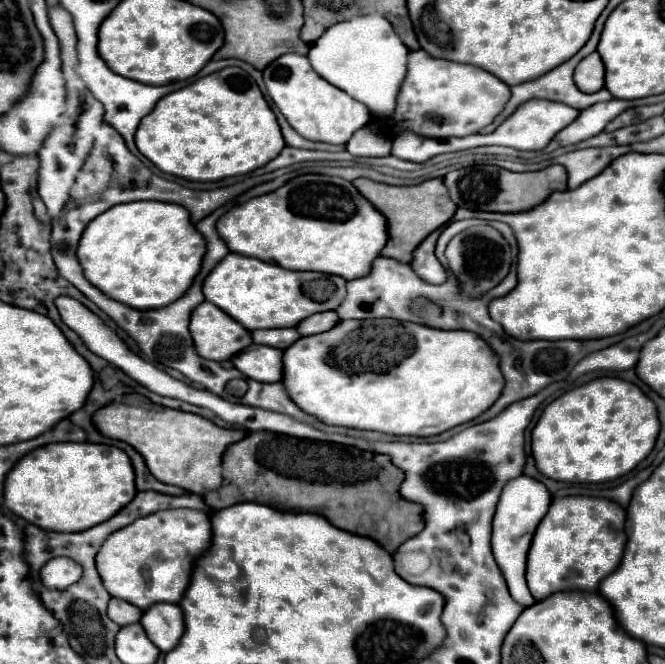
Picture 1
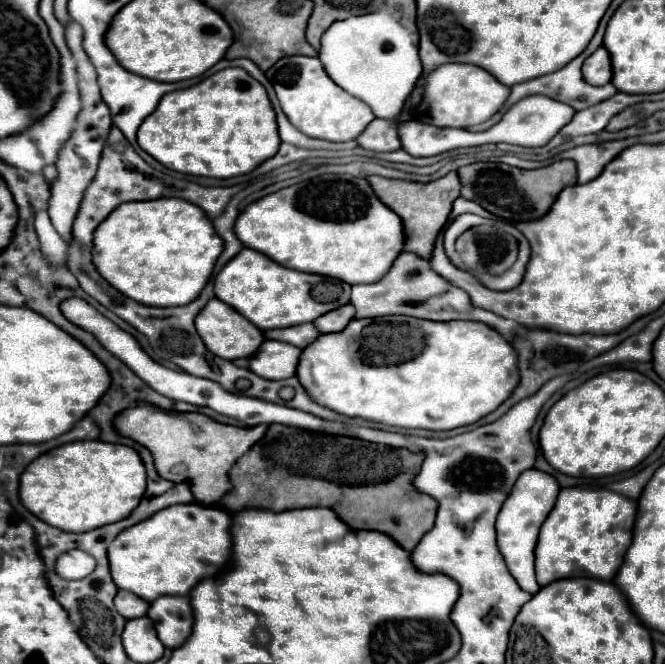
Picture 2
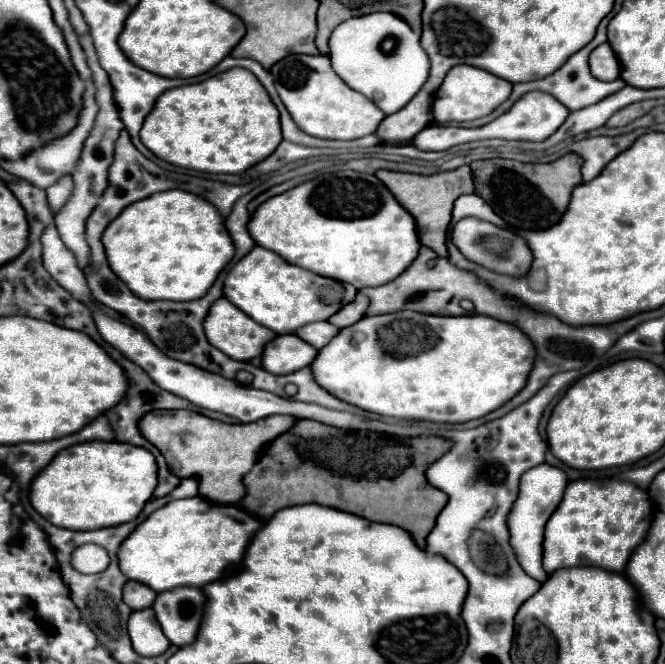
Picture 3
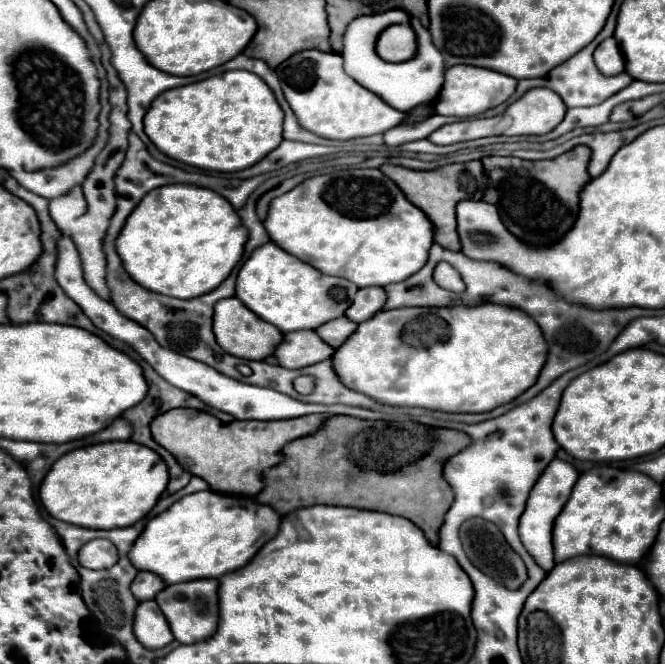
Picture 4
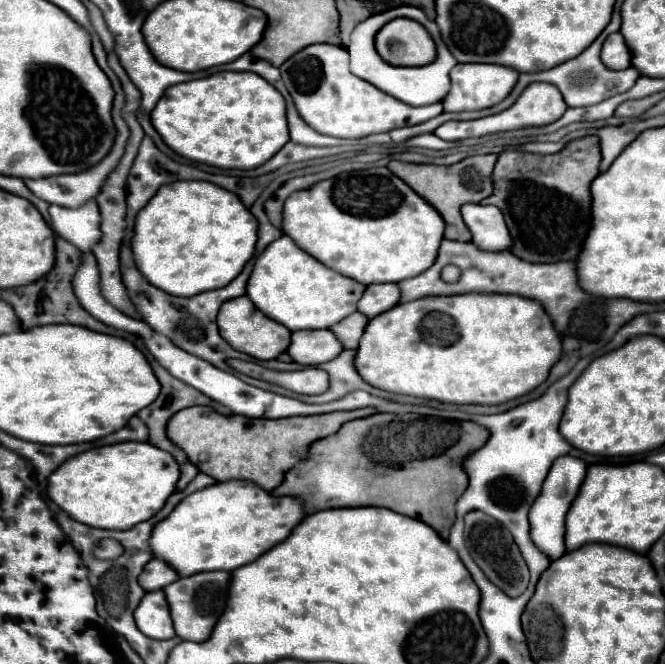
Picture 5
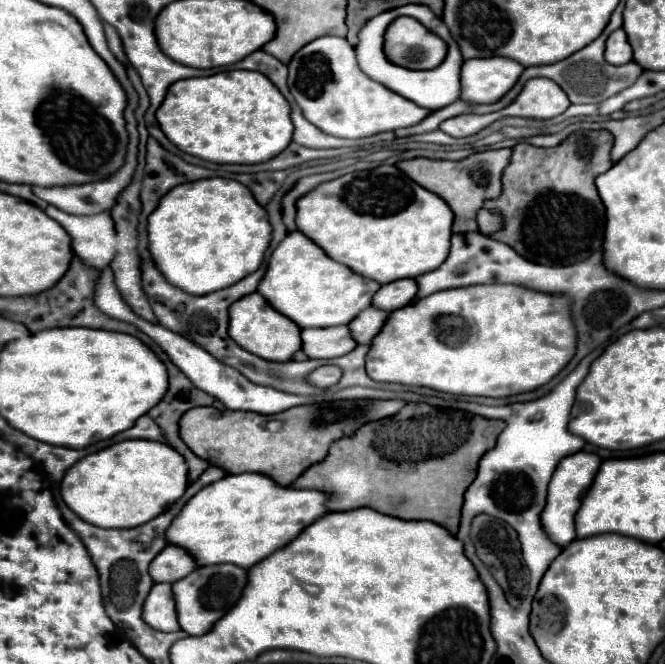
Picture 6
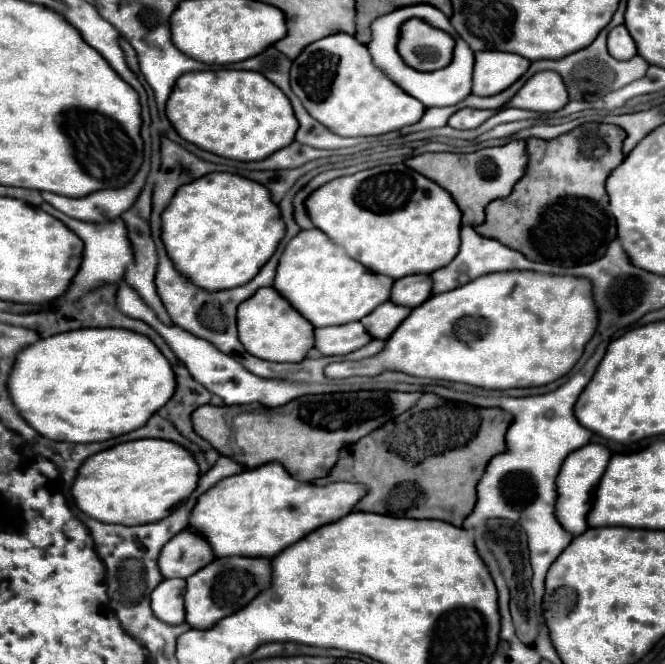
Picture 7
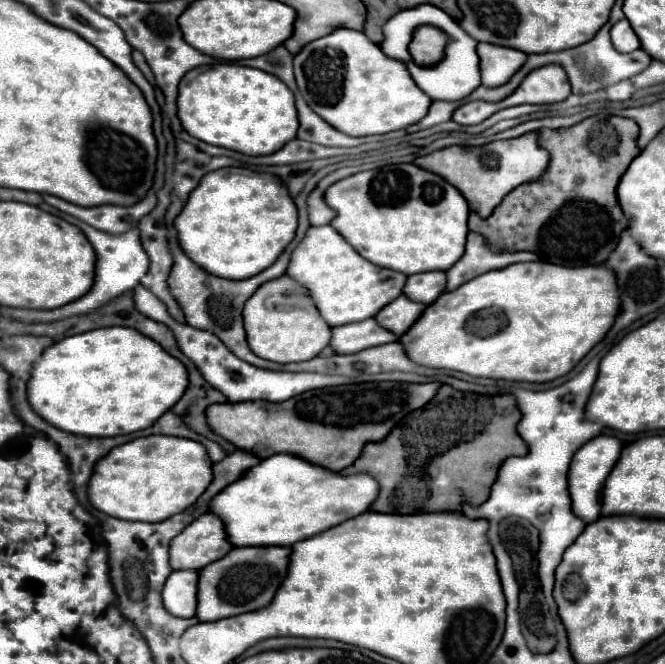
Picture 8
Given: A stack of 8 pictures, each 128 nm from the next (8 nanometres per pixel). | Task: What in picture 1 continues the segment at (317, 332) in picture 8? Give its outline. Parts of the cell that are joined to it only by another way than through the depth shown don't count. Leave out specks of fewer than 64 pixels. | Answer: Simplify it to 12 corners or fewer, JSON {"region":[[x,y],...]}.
{"region":[[210,302],[192,312],[196,352],[216,362],[252,344],[248,330]]}

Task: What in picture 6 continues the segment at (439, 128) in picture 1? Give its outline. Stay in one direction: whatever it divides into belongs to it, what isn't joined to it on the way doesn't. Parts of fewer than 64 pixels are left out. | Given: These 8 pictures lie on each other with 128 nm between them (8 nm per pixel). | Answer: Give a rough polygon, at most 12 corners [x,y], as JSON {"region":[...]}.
{"region":[[510,58],[466,60],[460,100],[494,104],[520,78]]}

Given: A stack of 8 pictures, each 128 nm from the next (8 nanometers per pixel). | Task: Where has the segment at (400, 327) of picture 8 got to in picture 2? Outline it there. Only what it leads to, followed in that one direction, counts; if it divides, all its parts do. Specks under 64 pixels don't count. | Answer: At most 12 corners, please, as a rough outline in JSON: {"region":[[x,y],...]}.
{"region":[[312,324],[266,330],[264,338],[298,348],[320,336]]}

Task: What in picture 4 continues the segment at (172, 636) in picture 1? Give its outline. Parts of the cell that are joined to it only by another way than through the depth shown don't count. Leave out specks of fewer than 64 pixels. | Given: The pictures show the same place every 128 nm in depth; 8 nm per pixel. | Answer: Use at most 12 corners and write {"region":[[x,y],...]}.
{"region":[[192,580],[156,594],[180,644],[218,624],[218,580]]}

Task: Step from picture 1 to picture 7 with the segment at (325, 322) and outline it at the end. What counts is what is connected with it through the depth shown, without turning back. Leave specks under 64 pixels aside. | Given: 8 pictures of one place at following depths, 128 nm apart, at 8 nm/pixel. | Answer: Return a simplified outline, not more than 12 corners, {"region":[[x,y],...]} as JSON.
{"region":[[428,274],[404,276],[392,284],[390,302],[416,308],[426,298]]}

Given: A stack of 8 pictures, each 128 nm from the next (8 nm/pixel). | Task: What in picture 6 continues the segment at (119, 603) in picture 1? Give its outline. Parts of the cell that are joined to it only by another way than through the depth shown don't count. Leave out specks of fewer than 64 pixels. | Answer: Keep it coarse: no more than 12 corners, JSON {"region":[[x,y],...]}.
{"region":[[166,546],[150,562],[154,584],[176,582],[196,568],[176,546]]}

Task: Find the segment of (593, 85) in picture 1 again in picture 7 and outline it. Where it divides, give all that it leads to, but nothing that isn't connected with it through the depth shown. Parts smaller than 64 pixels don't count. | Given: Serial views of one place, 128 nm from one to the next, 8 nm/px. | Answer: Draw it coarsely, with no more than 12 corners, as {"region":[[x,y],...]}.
{"region":[[624,26],[608,34],[608,52],[616,60],[636,56],[636,44]]}

